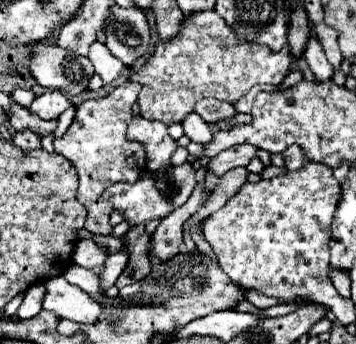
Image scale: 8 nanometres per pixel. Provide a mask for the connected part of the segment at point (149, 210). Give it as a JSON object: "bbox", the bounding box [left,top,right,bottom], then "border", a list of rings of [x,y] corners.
{"bbox":[101,173,175,227],"border":[[[149,173],[141,175],[137,183],[113,183],[101,197],[123,213],[123,221],[127,221],[129,227],[163,219],[175,209],[171,197],[157,189],[157,183]]]}

